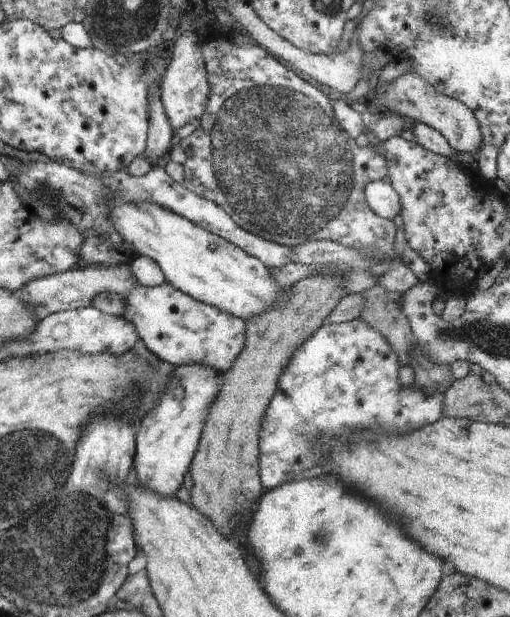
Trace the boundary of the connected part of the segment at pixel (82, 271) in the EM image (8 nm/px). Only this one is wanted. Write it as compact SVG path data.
M86 265L75 267L64 273L52 274L29 281L21 287L21 300L27 306L42 306L46 314L87 308L92 306L93 299L102 292L114 292L126 297L130 290L141 286L130 271L131 265L119 268L95 268Z

